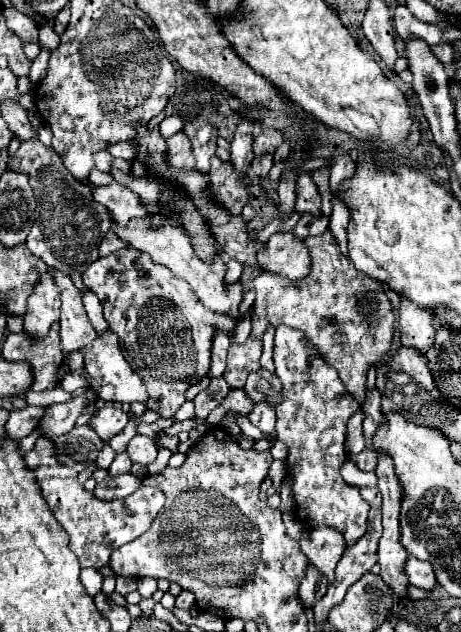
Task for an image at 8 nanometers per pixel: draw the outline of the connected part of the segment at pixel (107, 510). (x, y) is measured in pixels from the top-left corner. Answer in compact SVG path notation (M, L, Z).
M41 437L33 451L25 453L25 463L35 471L37 483L41 493L51 507L55 519L67 529L69 533L69 549L77 555L81 567L103 567L109 563L109 555L113 549L133 541L141 533L153 525L153 519L161 511L165 503L165 495L157 487L141 487L127 499L117 501L99 501L93 493L85 491L83 485L77 481L77 473L71 467L59 465L55 459L55 445Z

